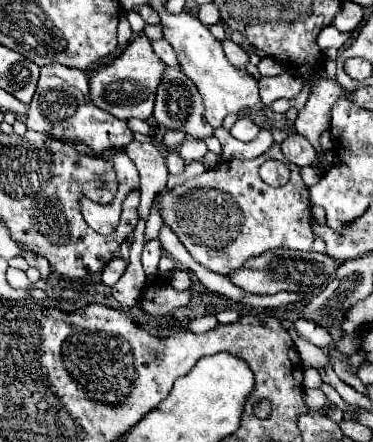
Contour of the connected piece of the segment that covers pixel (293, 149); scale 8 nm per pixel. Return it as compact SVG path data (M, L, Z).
M294 133L282 141L282 153L298 167L312 165L318 157L312 143L304 135L298 135L298 133Z

